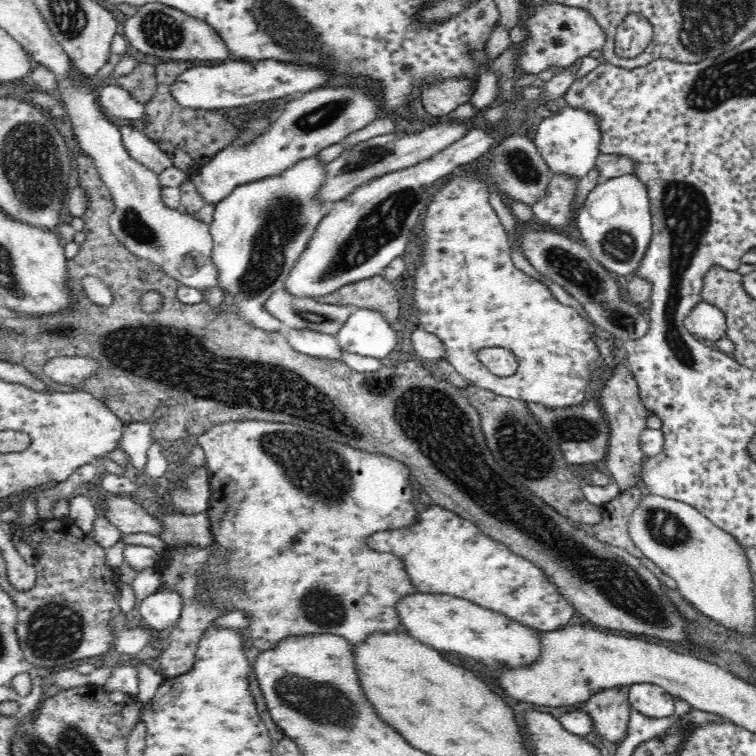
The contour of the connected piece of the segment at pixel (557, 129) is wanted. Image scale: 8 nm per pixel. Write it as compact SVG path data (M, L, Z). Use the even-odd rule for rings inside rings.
M568 105L558 110L555 115L542 118L533 138L533 143L538 147L551 174L578 180L594 169L594 162L599 155L598 142L600 142L600 129L594 115Z

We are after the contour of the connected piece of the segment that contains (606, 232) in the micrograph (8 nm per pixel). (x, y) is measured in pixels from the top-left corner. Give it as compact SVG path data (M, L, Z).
M632 173L600 181L588 194L576 226L592 257L614 276L634 273L652 239L651 210L644 183Z

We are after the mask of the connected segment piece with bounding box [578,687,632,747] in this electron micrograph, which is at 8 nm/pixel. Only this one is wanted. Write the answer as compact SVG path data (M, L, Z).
M620 688L598 691L578 710L592 717L598 736L600 734L604 737L610 747L617 746L627 736L628 718L632 709Z

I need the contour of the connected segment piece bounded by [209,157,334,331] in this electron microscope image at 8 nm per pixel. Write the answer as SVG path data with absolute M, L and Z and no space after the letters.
M316 157L297 162L278 176L263 178L248 184L241 184L216 206L214 219L209 225L212 236L212 263L218 270L218 287L228 293L233 302L229 312L236 313L238 319L249 328L260 328L268 331L284 331L285 327L271 312L266 310L265 302L277 290L280 290L292 271L296 260L305 252L308 240L315 234L320 220L334 208L334 203L321 204L317 194L324 182L324 165L318 163Z

